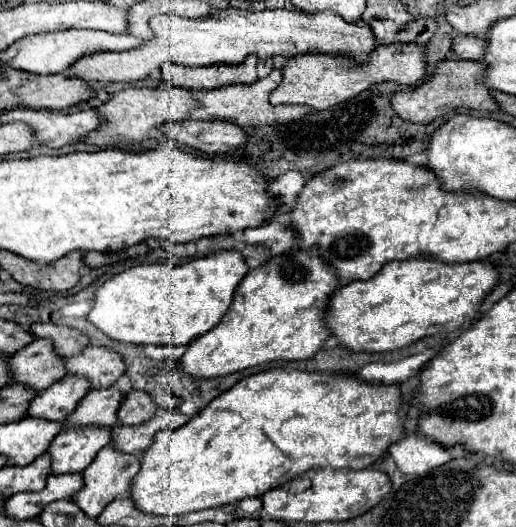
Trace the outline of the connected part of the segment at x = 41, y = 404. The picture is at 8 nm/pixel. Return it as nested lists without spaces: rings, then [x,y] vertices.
[[[67,376],[47,390],[39,392],[29,402],[27,416],[61,422],[75,410],[87,390],[87,380],[79,380],[79,376]]]

